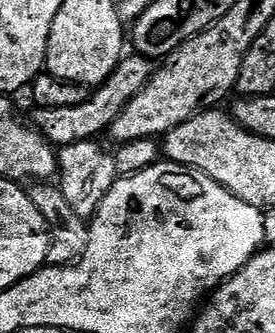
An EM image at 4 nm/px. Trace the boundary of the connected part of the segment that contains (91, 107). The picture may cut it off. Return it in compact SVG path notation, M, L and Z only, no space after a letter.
M138 55L124 56L115 73L109 75L109 79L98 86L85 103L77 107L36 108L33 124L39 130L40 135L56 147L98 138L110 130L112 123L121 115L123 108L147 86L152 72L153 65L148 58Z

